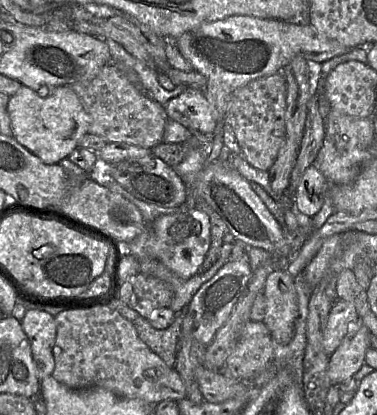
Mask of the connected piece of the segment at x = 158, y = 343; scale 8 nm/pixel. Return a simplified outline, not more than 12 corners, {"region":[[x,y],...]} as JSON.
{"region":[[119,295],[110,304],[135,327],[139,338],[174,367],[183,313],[166,329],[127,306]]}

